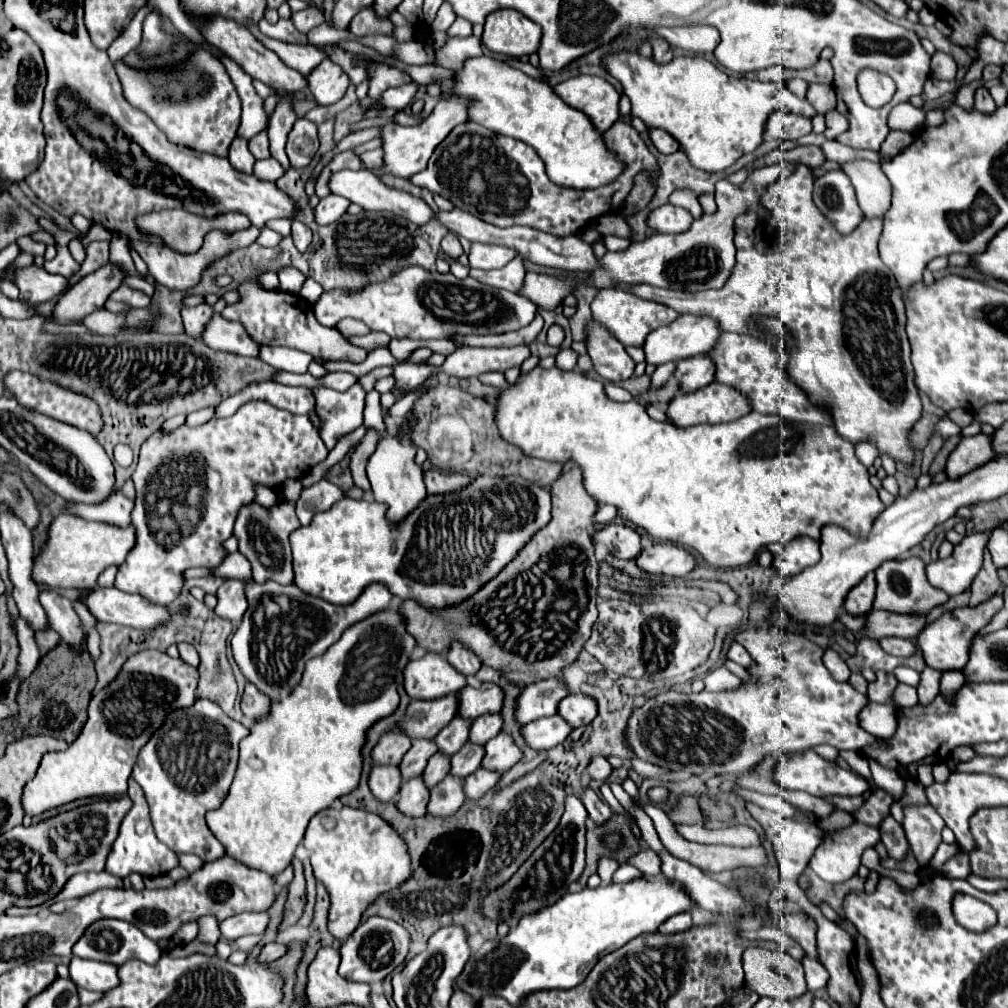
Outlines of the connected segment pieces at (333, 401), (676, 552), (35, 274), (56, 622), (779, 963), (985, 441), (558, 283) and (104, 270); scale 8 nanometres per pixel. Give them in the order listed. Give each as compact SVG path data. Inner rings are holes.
M356 382L346 392L336 392L324 386L316 386L312 388L312 394L316 398L316 412L320 420L324 420L324 428L319 430L319 434L328 450L334 448L340 436L350 434L352 430L363 425L366 392L362 384Z
M658 542L642 550L636 558L636 564L652 574L668 574L668 576L686 576L696 568L696 558L670 542Z
M30 264L24 268L14 268L12 282L20 290L20 300L24 300L26 304L32 304L32 306L58 296L68 286L66 278L48 274L44 268L36 266L36 264Z
M50 588L40 590L40 604L44 606L48 624L62 636L62 642L74 646L80 650L86 632L82 630L80 618L72 608L72 602L66 602L66 598Z
M748 948L744 952L744 984L760 996L798 998L806 992L802 964L788 952Z
M976 434L976 436L970 436L970 438L962 438L958 448L948 458L946 474L948 474L948 478L962 476L964 472L978 468L980 464L986 464L994 456L996 454L992 450L992 436Z
M526 272L524 284L518 290L520 296L528 298L540 310L554 310L562 304L562 300L578 288L580 282L576 280L560 280L546 274Z
M106 262L96 272L84 276L62 296L54 308L52 320L56 324L78 324L84 314L88 316L96 308L102 308L108 296L122 284L126 276L128 274L120 266Z

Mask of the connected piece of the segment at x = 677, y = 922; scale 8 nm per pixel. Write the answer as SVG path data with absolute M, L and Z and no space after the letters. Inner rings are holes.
M684 912L680 916L668 918L658 930L660 930L660 934L678 934L678 932L684 932L688 928L692 928L692 916L688 912Z

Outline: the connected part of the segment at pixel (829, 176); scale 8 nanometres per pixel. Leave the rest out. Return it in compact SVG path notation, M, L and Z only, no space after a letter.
M830 170L814 180L814 202L840 232L852 232L860 220L864 220L856 192L848 176L844 176L840 170Z

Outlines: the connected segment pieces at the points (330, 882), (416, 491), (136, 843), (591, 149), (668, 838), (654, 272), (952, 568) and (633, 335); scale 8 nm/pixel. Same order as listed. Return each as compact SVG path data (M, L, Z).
M350 806L320 810L308 824L304 846L310 850L316 880L324 884L330 896L328 930L340 942L344 942L358 928L362 914L376 902L376 898L398 890L412 878L406 840L386 820L366 810Z
M414 414L410 418L412 420L406 420L406 426L400 426L396 438L382 438L378 442L376 452L366 462L366 476L372 484L374 498L376 502L384 502L390 506L388 520L392 522L400 522L404 516L408 516L408 512L416 508L416 504L420 504L420 500L424 500L426 496L426 488L422 482L422 468L414 462L416 446L412 442L412 430L418 420Z
M130 778L128 782L128 796L132 798L134 806L130 808L130 812L124 816L122 820L122 826L120 826L120 834L118 834L118 840L114 842L114 848L108 856L108 862L106 862L106 872L114 874L114 876L120 876L120 878L126 878L130 874L140 874L140 876L146 876L146 878L154 878L154 876L164 876L168 874L170 870L174 870L178 866L178 856L164 844L160 844L160 840L156 838L154 834L154 828L148 828L146 834L136 834L136 822L142 820L142 818L150 818L150 812L148 812L148 804L146 804L146 798L144 798L144 792L142 788L136 784L134 778Z
M488 56L464 60L462 68L454 70L452 94L468 100L468 120L530 144L544 160L546 174L554 184L566 188L596 188L592 184L608 184L620 174L620 168L624 168L624 164L606 150L602 134L588 124L582 112L568 108L548 84L532 80L502 60Z
M642 802L640 808L652 818L654 828L662 840L662 844L678 858L682 860L692 860L692 864L696 864L700 870L704 872L722 872L722 870L732 870L732 868L740 868L740 866L760 866L760 864L768 864L766 852L760 846L748 846L748 848L736 848L736 846L706 846L706 844L696 844L696 842L688 842L684 840L680 834L676 834L674 824L668 820L668 816L654 804L650 802Z
M728 180L716 182L716 214L704 214L696 220L688 232L682 234L654 234L644 242L632 242L624 252L606 252L598 266L592 270L590 278L584 282L592 288L604 290L616 284L650 284L658 288L678 290L678 292L702 292L710 288L722 288L734 268L734 218L746 212L758 202L760 190L738 190Z
M988 532L966 536L958 546L954 546L952 556L926 566L928 582L934 588L944 590L948 596L956 596L968 590L982 566L982 552L986 548L986 540Z
M604 290L604 292L598 292L592 302L592 316L594 320L600 320L624 346L644 346L646 336L652 330L674 322L678 318L678 312L672 310L670 306L664 306L652 300L642 300L634 294L618 294L616 290Z

